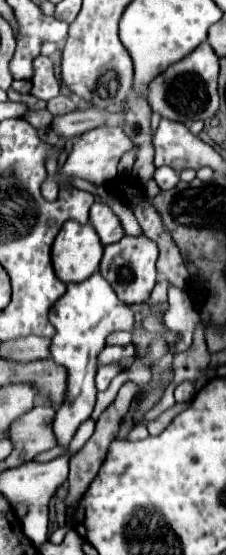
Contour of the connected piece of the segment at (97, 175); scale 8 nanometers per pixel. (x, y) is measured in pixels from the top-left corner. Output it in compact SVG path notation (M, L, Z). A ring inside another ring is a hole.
M98 126L94 130L88 130L74 144L66 164L62 166L58 174L58 182L68 182L70 176L78 176L94 184L106 184L110 182L110 178L114 180L118 176L118 170L116 170L118 162L132 148L134 148L134 142L128 138L128 134L120 126Z

